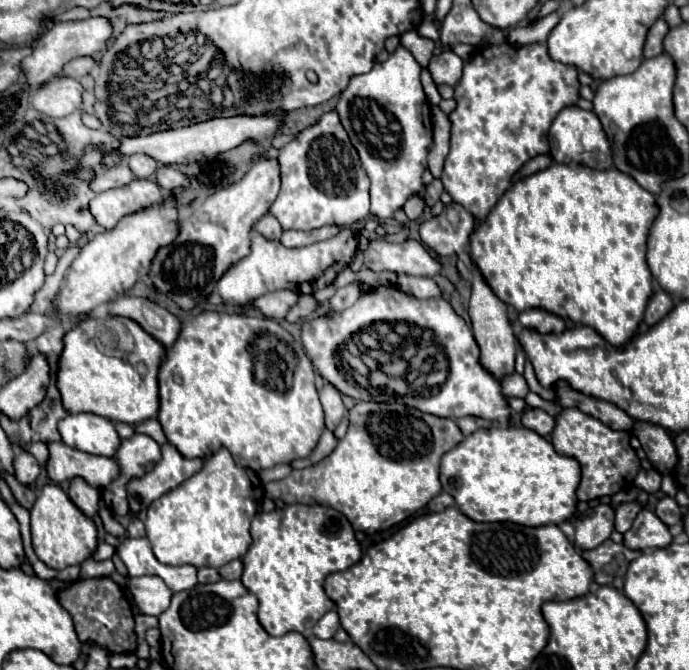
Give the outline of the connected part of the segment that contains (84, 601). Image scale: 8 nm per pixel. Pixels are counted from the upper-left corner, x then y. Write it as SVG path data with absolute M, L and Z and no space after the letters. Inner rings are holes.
M110 578L76 580L58 592L58 600L72 616L76 632L84 644L84 652L88 652L86 640L94 640L96 644L110 650L112 654L130 654L136 650L132 608L128 604L122 588L116 582L112 582Z

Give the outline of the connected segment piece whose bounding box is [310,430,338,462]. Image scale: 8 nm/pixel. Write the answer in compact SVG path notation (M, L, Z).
M324 430L324 434L320 436L320 442L318 442L316 450L312 452L310 460L312 460L312 462L320 462L322 458L326 458L326 456L336 448L336 444L338 444L338 440L336 440L334 432L332 432L332 430Z

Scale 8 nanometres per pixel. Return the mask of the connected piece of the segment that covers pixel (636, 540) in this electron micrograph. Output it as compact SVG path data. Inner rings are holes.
M642 508L638 512L632 528L624 534L624 544L632 550L668 546L668 542L672 542L668 526L648 508Z

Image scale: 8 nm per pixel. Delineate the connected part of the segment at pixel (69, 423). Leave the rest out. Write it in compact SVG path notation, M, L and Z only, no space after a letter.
M68 414L60 420L62 442L88 454L114 456L120 446L120 436L114 424L96 414Z

